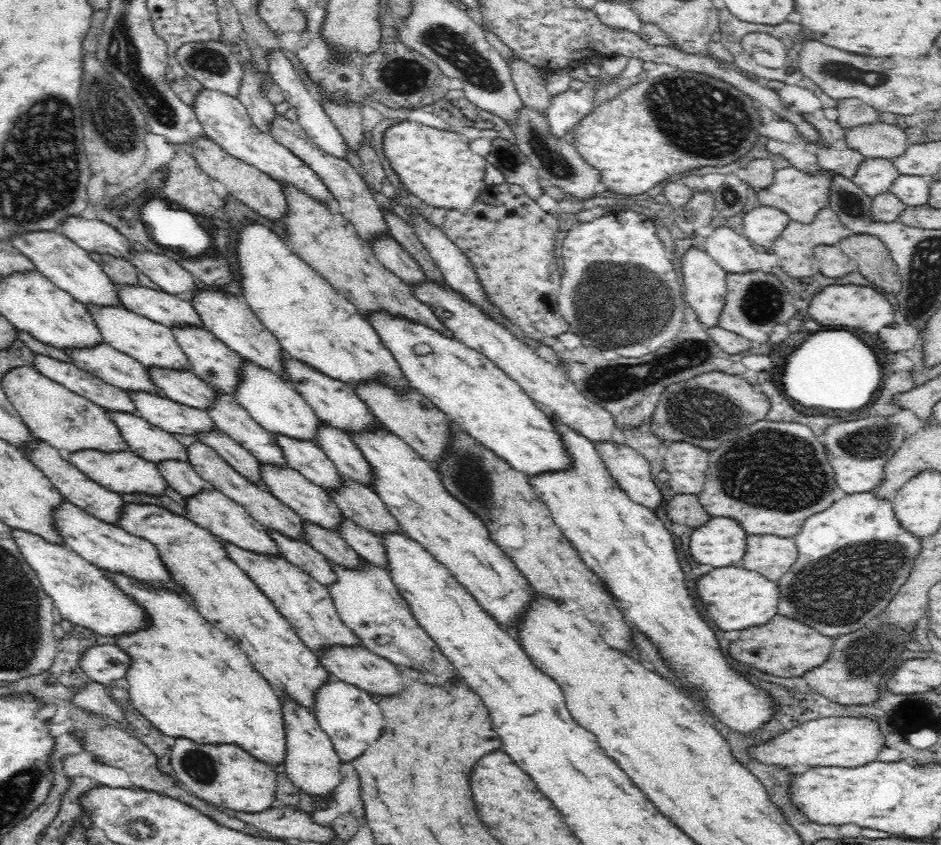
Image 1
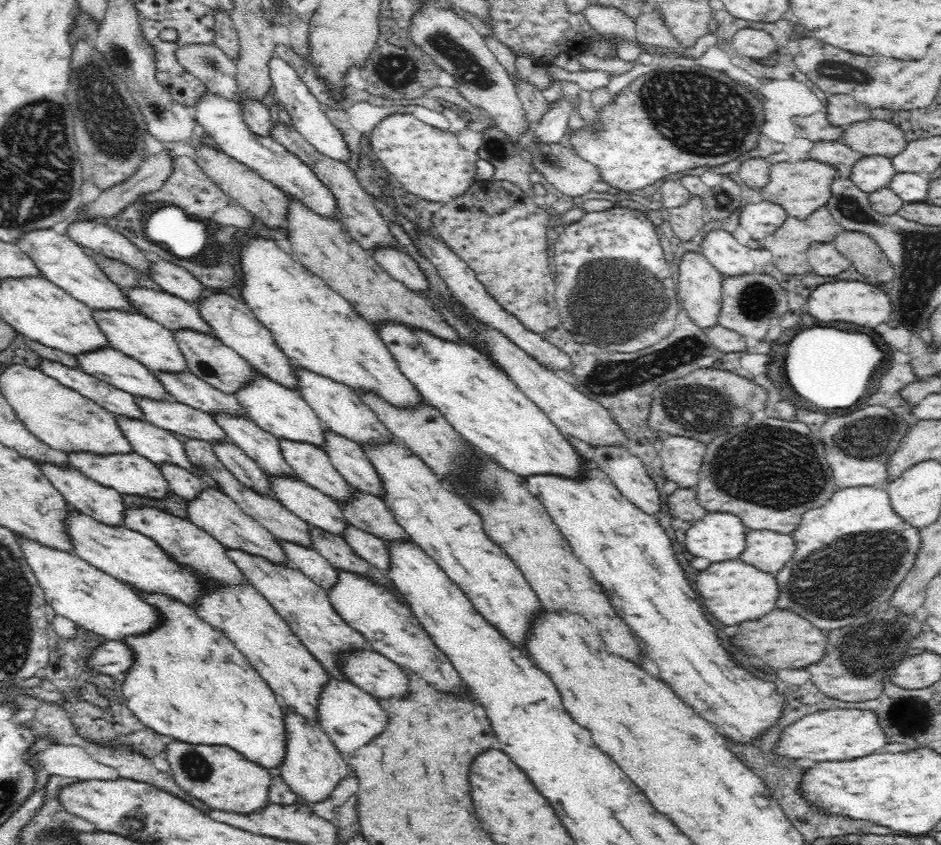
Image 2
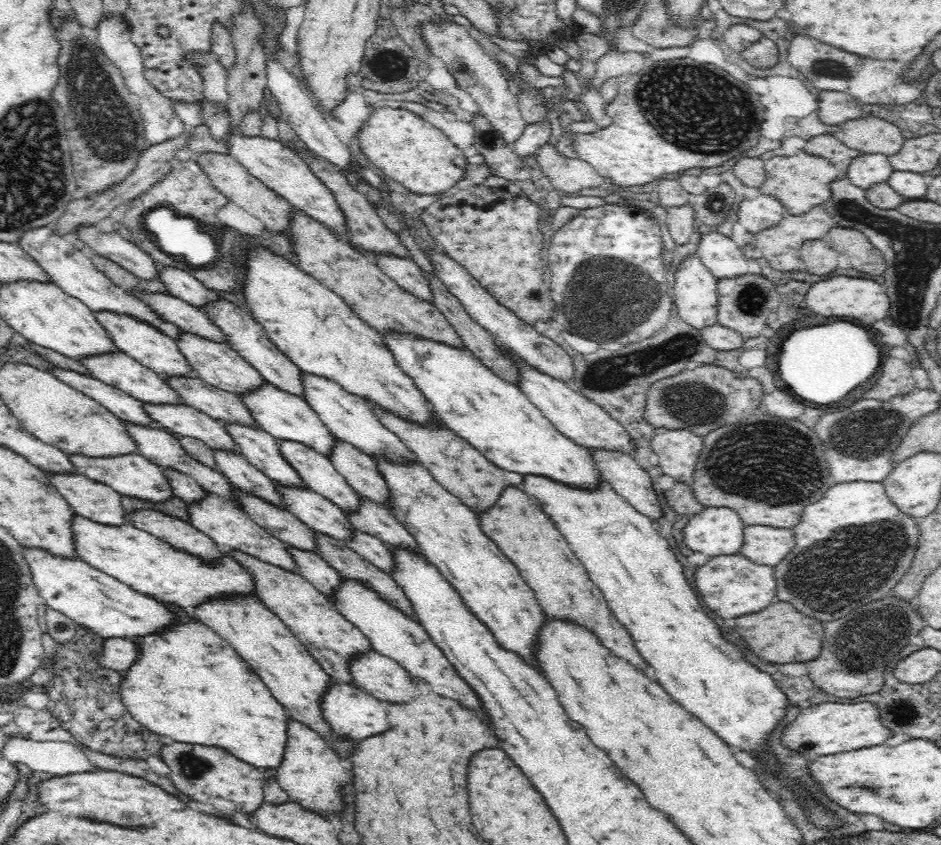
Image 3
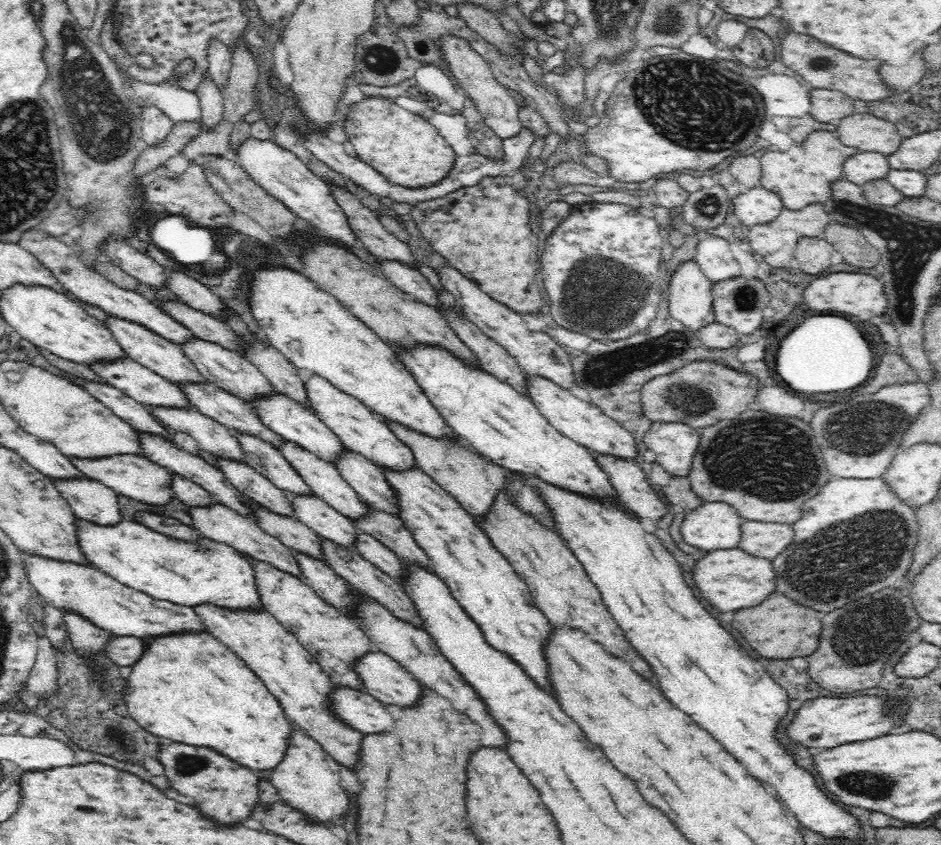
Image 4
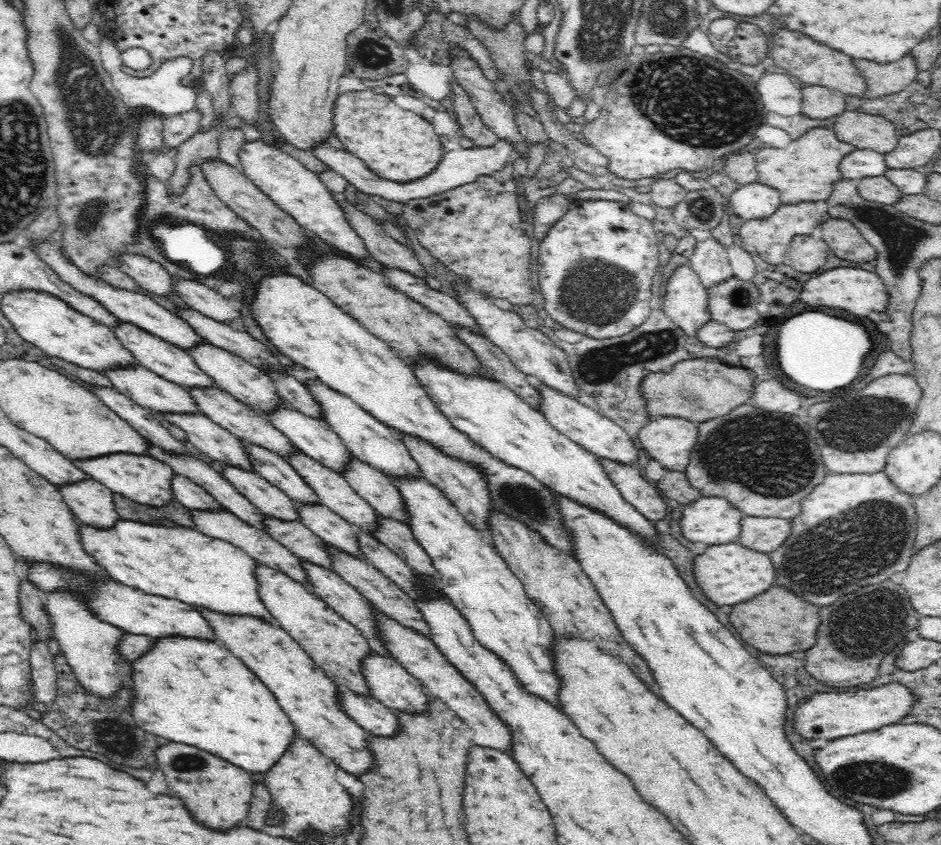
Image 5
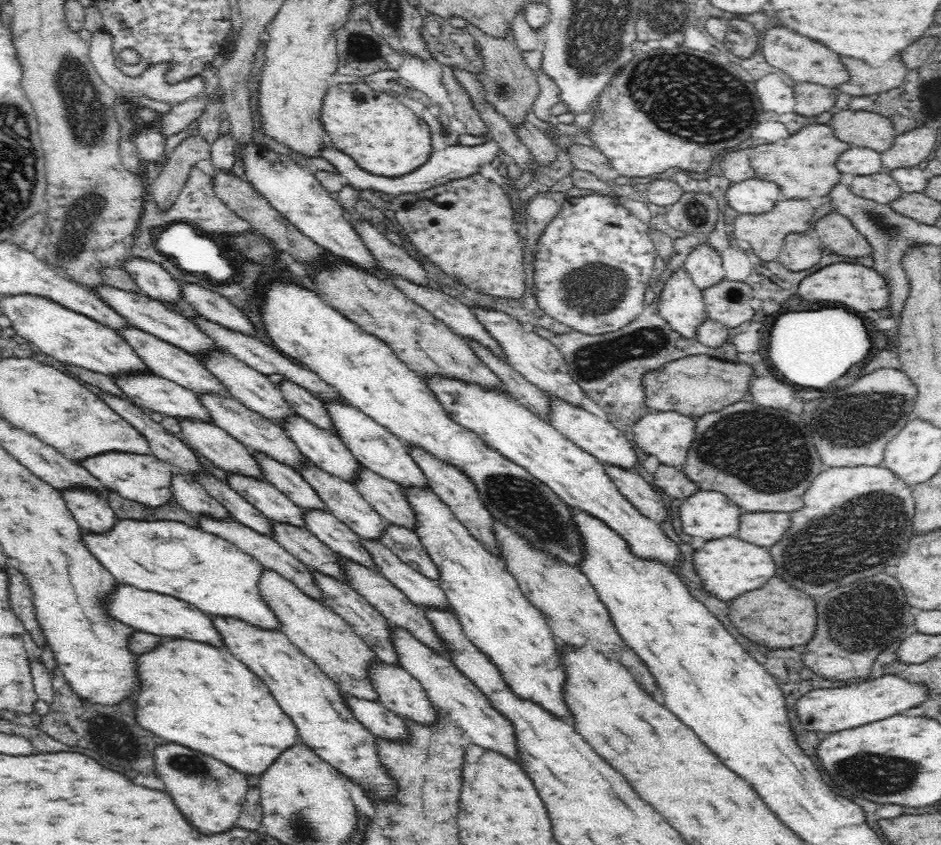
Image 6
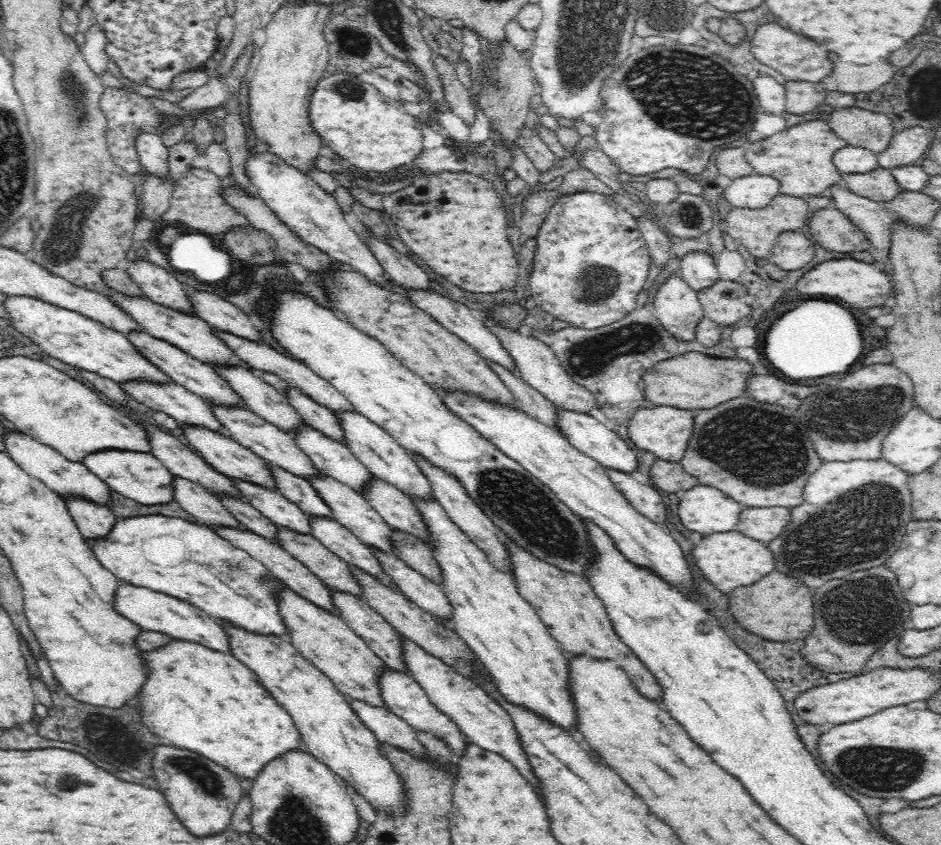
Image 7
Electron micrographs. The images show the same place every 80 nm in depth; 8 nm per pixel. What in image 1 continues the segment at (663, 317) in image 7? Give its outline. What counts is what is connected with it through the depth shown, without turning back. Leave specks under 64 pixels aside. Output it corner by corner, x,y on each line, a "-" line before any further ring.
694,246
687,252
683,252
681,261
681,298
683,298
684,304
688,304
694,310
698,322
701,322
705,328
716,326
724,308
725,276
727,274
719,265
714,263
714,259
710,258
706,252

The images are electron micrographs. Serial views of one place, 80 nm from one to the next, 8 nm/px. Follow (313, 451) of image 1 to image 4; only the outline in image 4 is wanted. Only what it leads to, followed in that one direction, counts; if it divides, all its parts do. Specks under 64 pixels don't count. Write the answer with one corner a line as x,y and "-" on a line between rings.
286,441
280,446
280,452
283,454
284,458
291,463
299,476
306,481
306,484
312,489
313,494
320,498
322,502
325,502
328,506
337,510
342,516
354,522
360,521
370,514
372,508
367,502
364,502
360,498
360,495
346,481
344,481
344,478
335,465
324,462
321,458
314,456
313,453
301,449
297,444
290,441

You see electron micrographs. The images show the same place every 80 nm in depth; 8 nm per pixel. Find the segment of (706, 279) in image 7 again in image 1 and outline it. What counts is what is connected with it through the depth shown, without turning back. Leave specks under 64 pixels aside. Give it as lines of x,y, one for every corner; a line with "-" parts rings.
719,227
704,240
704,252
724,273
761,271
770,274
778,266
778,255
768,251
758,253
748,239
730,227

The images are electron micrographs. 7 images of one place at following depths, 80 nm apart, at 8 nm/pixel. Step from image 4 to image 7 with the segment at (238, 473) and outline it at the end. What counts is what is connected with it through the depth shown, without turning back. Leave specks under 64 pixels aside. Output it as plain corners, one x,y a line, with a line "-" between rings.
236,480
234,485
242,492
248,503
274,524
298,534
311,534
311,517
278,490
270,491
256,484

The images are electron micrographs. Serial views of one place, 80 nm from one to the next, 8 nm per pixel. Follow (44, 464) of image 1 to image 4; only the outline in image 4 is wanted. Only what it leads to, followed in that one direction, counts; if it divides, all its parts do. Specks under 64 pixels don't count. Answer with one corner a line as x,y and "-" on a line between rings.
92,480
56,481
54,484
68,500
76,518
100,526
114,526
120,520
116,494
104,484

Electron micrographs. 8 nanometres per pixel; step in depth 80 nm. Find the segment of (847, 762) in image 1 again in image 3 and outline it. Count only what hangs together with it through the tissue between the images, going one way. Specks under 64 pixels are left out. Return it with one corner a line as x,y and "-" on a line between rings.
820,702
820,704
808,705
804,708
796,719
788,725
782,732
782,741
787,748
802,753
809,749
817,750
819,755
828,756
828,754
838,754
844,750
858,750
858,748
866,748
866,746
878,746
891,742
892,737
890,728
886,728
880,722
880,714
878,706
874,702

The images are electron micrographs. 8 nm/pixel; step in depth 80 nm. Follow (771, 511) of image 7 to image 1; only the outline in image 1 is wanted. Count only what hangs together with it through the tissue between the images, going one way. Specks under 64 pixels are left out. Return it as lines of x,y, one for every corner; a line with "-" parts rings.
749,534
741,564
777,580
796,560
797,546
793,537
777,534

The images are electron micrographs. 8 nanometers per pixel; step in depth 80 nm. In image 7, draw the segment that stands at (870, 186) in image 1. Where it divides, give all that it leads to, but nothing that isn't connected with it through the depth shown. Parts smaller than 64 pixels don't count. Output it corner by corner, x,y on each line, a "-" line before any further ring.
847,144
832,155
832,162
840,173
865,173
879,166
876,155
870,149

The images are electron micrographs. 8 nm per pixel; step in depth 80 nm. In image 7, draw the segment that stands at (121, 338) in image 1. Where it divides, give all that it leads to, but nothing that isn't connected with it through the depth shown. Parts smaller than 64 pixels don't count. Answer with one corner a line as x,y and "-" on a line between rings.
145,331
132,332
132,334
127,335
127,338
144,357
154,363
154,365
160,367
164,373
168,374
174,383
197,394
200,398
205,399
207,403
213,404
213,406
225,406
225,408
246,409
244,399
232,389
232,386
228,384
228,380
224,379
223,375
216,372
216,369
212,365
196,360
196,358
179,350
176,346
155,338
155,336

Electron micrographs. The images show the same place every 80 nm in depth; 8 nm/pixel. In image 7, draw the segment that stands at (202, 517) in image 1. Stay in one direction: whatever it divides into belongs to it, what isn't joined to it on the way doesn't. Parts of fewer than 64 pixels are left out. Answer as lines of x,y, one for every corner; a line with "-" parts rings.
208,526
213,531
230,541
234,546
245,550
252,558
259,560
276,578
278,578
288,589
295,592
298,596
305,598
316,606
327,610
330,614
340,616
338,607
334,605
331,591
313,572
310,572
297,558
294,558
288,551
284,550
280,544
274,544
246,528
221,528
218,526

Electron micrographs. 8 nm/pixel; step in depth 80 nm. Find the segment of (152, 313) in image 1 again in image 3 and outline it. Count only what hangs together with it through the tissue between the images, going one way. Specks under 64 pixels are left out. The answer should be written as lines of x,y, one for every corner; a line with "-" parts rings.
132,290
144,303
152,306
154,311
158,311
160,317
176,324
184,332
196,335
214,343
227,345
229,339
220,325
212,321
212,318
203,309
196,308
181,298
176,298
164,293
146,293

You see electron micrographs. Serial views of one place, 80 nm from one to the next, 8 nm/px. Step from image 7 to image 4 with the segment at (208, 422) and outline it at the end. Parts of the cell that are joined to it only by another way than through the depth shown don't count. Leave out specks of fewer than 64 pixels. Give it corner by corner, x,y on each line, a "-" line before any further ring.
118,358
114,362
108,362
106,365
95,364
91,369
100,375
108,385
116,387
122,394
133,398
136,402
144,406
169,409
190,410
194,408
188,395
184,393
182,386
166,380
163,376
156,374
144,365
140,366
132,358

